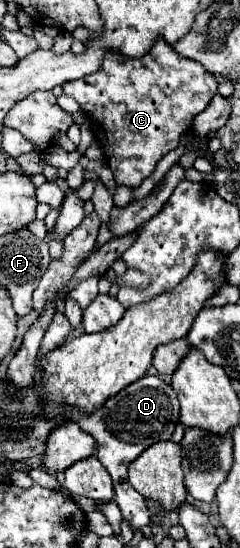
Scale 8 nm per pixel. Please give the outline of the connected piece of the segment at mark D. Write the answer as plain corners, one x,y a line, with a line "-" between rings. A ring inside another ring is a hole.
146,375
140,381
128,385
122,393
110,397
102,409
90,415
74,413
74,409
68,409
68,419
72,419
84,431
96,437
96,459
100,459
100,463
106,467
108,475
114,481
114,501
118,503
122,517
130,521
136,529
148,525
148,509
144,497
128,483
128,465
150,445
158,441
168,441
178,425
178,415
180,405
172,385
164,383
160,377
154,375

